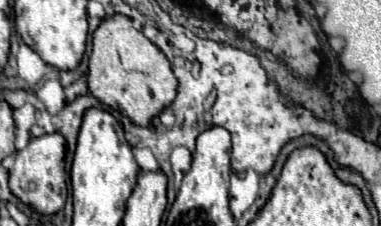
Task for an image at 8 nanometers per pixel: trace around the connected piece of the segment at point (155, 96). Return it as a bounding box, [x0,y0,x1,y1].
[87,16,177,126]

